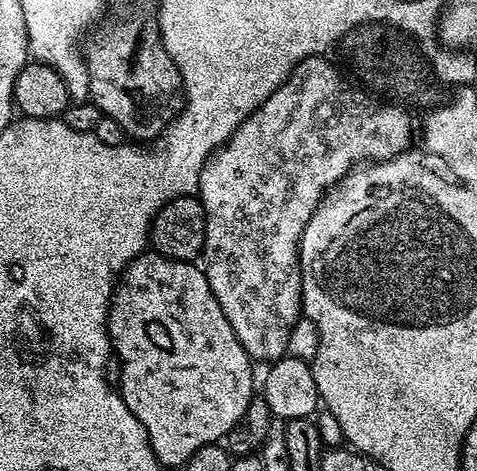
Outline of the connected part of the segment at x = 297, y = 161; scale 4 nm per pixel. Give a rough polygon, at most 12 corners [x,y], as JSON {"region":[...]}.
{"region":[[318,55],[215,149],[202,259],[255,362],[288,355],[299,239],[412,113]]}

